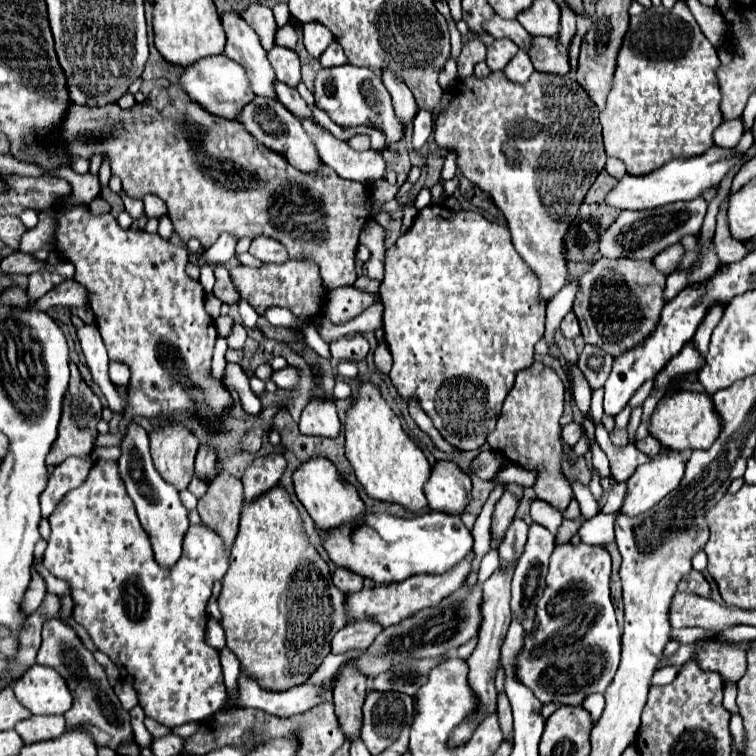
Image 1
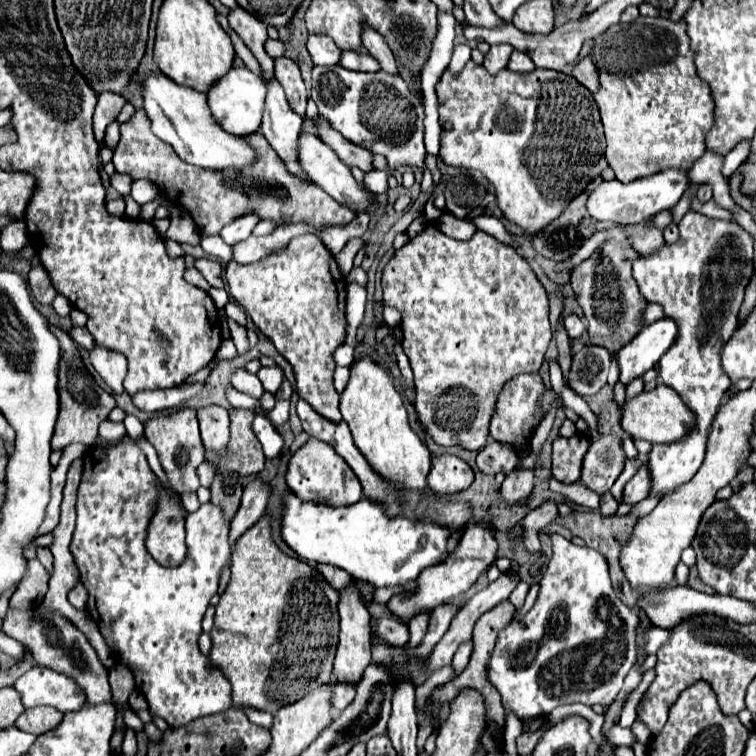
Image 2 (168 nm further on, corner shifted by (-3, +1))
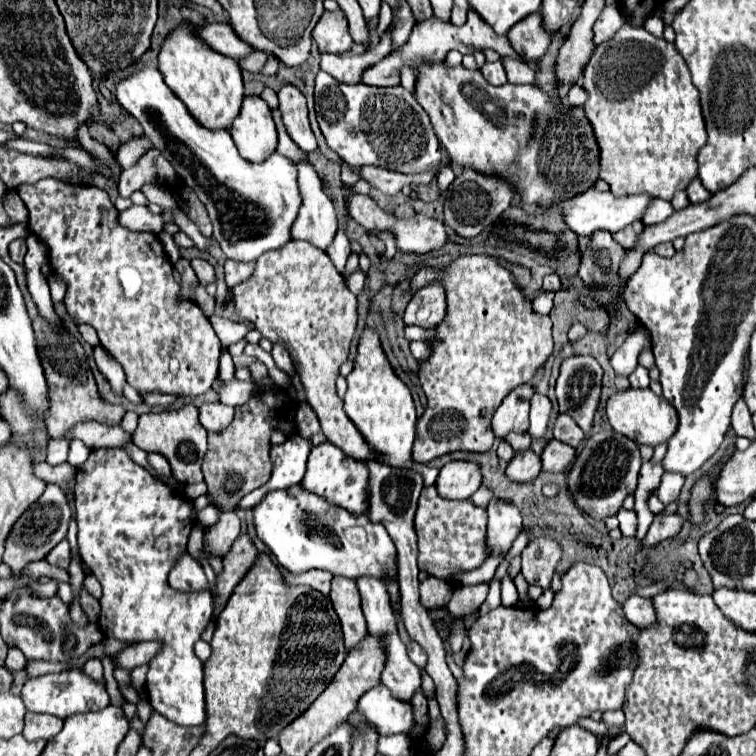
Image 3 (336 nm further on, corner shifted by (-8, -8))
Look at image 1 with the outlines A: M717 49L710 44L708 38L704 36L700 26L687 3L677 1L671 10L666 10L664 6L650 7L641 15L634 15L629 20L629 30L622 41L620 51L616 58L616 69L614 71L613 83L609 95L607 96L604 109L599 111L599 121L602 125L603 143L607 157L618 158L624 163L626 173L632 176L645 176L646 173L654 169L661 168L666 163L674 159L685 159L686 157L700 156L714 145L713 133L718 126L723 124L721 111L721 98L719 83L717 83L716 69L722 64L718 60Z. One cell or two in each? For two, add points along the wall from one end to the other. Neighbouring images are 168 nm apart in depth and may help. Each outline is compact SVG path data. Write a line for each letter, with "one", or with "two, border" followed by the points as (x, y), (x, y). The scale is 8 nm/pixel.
A: one

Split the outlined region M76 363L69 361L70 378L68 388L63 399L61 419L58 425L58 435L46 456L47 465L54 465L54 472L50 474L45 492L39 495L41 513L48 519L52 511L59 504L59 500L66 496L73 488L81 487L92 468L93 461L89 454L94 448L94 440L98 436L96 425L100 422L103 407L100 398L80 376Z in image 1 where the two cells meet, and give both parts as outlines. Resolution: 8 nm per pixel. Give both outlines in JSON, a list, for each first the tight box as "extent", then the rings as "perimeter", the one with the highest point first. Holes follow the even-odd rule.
[{"extent":[46,361,103,466],"perimeter":[[[69,361],[70,378],[68,388],[63,399],[58,435],[46,456],[47,465],[58,466],[66,458],[72,456],[89,457],[94,448],[94,440],[98,436],[96,425],[101,420],[103,407],[100,398],[98,398],[99,396],[84,382],[84,378],[80,376],[78,369],[74,361]]]},{"extent":[39,457,93,519],"perimeter":[[[69,457],[54,468],[50,474],[45,492],[39,495],[41,513],[48,519],[52,511],[59,504],[59,500],[66,496],[73,488],[81,487],[92,468],[93,461],[90,457]]]}]

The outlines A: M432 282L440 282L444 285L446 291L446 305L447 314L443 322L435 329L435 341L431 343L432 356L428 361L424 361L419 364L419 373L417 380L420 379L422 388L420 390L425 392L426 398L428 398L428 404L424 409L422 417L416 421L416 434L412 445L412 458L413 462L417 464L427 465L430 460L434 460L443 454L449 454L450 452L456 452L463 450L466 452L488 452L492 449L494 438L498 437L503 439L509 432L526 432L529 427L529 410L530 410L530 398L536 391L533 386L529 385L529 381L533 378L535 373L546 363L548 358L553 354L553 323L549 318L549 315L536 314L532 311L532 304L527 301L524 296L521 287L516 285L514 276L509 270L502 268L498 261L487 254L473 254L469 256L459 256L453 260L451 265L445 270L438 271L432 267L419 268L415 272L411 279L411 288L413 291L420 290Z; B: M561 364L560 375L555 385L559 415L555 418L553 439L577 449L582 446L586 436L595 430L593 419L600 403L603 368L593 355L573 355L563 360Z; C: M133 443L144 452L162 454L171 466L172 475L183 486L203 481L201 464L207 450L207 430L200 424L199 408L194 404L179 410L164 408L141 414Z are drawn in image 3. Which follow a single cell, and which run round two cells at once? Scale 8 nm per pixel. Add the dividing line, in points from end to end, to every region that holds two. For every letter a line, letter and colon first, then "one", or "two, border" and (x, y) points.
A: two, border (528, 383), (517, 385), (496, 408), (490, 421), (491, 430), (495, 436)
B: two, border (559, 414), (566, 413), (586, 435)
C: one

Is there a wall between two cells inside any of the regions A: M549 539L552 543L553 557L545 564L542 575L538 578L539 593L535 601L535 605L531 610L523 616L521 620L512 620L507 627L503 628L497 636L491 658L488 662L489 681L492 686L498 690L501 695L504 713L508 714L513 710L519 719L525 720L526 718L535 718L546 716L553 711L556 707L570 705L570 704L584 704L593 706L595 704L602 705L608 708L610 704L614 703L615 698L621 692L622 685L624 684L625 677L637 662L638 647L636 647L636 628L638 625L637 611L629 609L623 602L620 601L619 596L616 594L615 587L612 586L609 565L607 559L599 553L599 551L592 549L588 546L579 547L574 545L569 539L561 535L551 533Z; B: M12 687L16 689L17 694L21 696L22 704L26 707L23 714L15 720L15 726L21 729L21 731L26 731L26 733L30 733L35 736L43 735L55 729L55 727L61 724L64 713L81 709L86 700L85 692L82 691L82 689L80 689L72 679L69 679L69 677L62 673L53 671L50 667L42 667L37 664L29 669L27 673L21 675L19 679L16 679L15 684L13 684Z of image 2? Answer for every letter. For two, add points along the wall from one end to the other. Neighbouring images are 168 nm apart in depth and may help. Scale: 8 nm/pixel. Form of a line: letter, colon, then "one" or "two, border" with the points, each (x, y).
A: one
B: two, border (26, 708), (49, 705), (63, 713)

